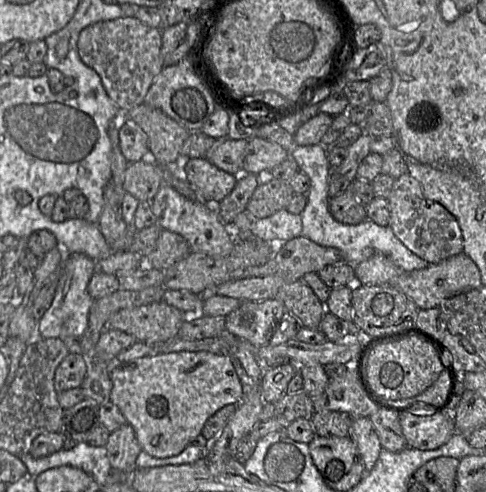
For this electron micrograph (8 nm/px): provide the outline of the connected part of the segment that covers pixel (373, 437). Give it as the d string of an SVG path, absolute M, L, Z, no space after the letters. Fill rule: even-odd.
M367 417L353 418L350 438L360 452L365 473L370 472L382 451L378 435L370 419Z

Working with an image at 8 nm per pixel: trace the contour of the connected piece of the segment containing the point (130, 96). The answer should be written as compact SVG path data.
M135 17L91 24L80 32L77 46L81 60L97 72L108 96L121 110L130 110L143 104L152 82L164 68L162 31Z

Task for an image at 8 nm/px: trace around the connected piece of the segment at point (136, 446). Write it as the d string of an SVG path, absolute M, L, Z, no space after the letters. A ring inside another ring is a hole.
M126 423L110 433L105 446L111 467L115 471L131 471L142 448L136 438L133 427Z

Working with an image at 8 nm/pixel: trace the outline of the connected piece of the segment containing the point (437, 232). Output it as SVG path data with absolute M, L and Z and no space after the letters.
M409 174L395 179L387 199L390 206L388 226L418 257L431 264L463 252L463 236L457 219L440 203L425 198L420 183Z

